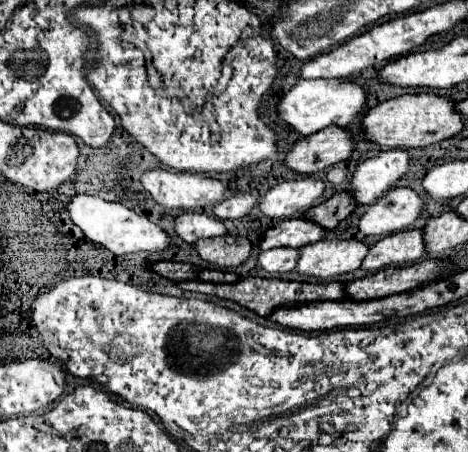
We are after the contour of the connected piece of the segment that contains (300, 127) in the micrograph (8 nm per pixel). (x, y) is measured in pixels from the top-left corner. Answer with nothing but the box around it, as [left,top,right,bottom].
[277,79,367,137]

